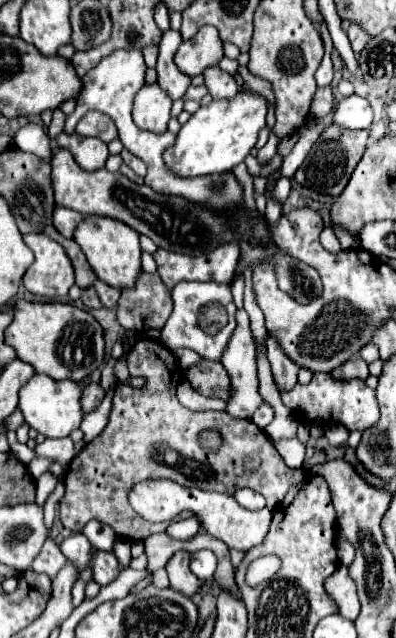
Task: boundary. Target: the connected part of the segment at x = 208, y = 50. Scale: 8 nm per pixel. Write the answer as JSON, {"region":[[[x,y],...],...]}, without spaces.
{"region":[[[202,26],[194,38],[180,44],[174,62],[176,66],[188,74],[198,76],[208,66],[216,66],[224,56],[224,42],[214,26]]]}

